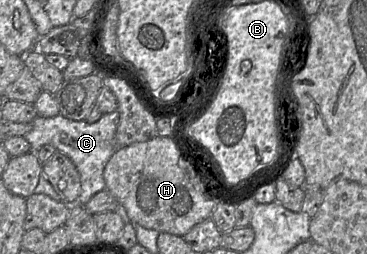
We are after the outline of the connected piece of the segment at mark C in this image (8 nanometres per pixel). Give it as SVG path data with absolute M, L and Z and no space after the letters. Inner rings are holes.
M118 111L102 114L95 123L85 120L70 120L61 114L55 117L37 116L32 121L32 129L24 137L31 146L31 151L38 151L43 145L49 144L57 151L68 156L80 174L81 193L77 203L72 205L85 206L90 199L102 190L106 190L104 168L116 151L116 129L119 124Z

